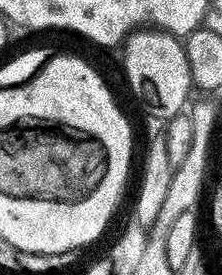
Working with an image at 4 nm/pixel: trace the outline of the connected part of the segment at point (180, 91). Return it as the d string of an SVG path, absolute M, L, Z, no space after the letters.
M140 29L127 36L122 44L123 71L131 91L163 121L172 119L188 106L193 84L189 73L189 61L185 57L183 43L165 31Z

